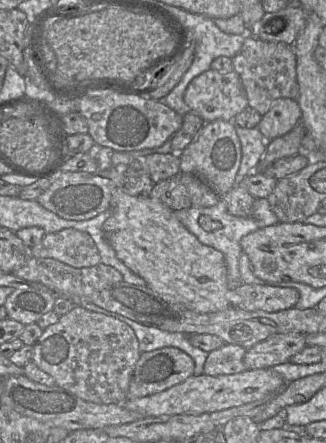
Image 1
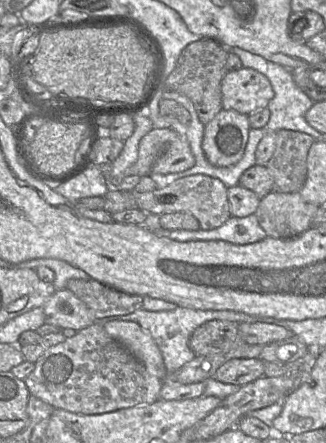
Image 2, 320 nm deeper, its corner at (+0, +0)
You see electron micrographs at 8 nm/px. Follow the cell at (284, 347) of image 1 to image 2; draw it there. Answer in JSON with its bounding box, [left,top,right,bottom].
[214,357,265,386]

